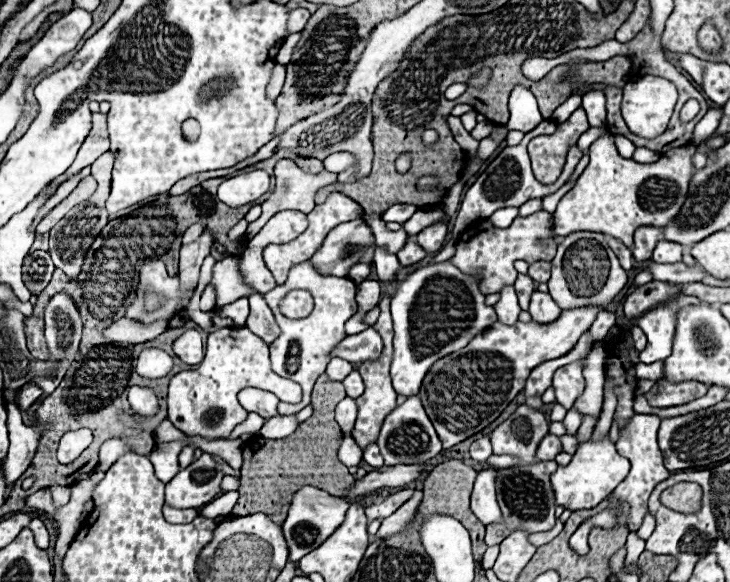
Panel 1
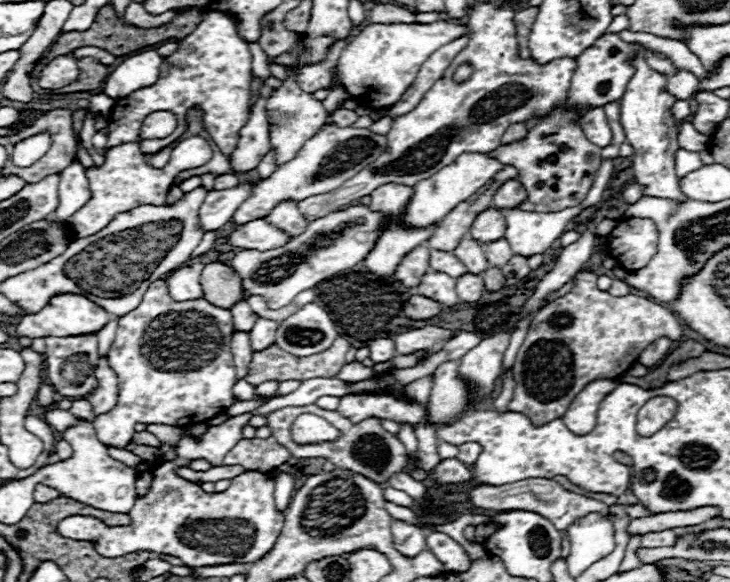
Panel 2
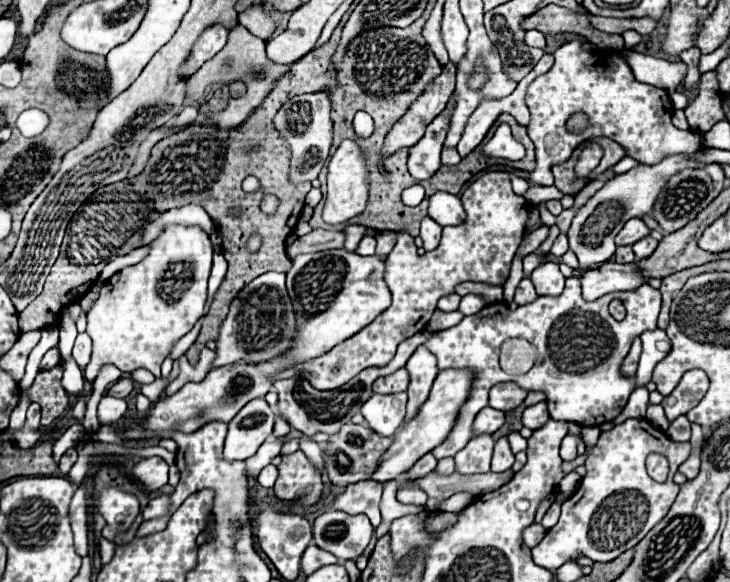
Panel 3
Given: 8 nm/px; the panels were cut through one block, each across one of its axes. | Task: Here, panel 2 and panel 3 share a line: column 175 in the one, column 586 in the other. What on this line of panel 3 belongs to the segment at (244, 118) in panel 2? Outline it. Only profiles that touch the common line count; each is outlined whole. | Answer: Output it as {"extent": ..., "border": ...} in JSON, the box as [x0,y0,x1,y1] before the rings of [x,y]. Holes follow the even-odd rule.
{"extent":[526,40,702,186],"border":[[[578,40],[554,52],[554,66],[528,86],[526,104],[530,108],[528,136],[536,146],[536,168],[526,180],[530,186],[552,186],[552,168],[564,164],[578,144],[600,136],[620,142],[626,154],[642,164],[658,164],[664,156],[672,154],[694,154],[702,146],[698,134],[672,126],[670,118],[674,108],[666,90],[636,82],[618,52],[584,52]],[[576,112],[584,112],[590,118],[590,128],[580,134],[570,134],[566,120]]]}

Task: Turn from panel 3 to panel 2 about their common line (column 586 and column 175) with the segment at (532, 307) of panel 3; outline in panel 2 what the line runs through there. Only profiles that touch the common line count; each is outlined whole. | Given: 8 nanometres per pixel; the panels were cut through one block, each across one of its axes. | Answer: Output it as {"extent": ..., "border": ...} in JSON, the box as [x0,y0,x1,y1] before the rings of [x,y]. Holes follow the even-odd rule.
{"extent":[94,280,236,448],"border":[[[156,280],[154,284],[150,284],[140,306],[118,320],[116,338],[108,352],[108,364],[118,376],[120,398],[110,412],[96,418],[94,428],[98,432],[98,438],[104,444],[126,448],[132,442],[136,424],[186,426],[204,422],[216,416],[216,412],[224,412],[234,402],[232,386],[236,382],[236,370],[230,352],[232,332],[232,312],[228,308],[218,308],[204,298],[174,302],[168,296],[164,280]]]}

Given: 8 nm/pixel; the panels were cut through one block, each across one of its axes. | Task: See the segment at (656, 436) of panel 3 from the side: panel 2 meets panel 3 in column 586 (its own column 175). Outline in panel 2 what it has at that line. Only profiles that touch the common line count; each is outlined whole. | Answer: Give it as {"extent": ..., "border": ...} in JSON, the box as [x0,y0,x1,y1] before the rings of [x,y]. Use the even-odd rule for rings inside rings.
{"extent":[96,378,350,566],"border":[[[308,378],[300,386],[286,394],[272,398],[262,408],[230,418],[226,424],[210,426],[200,440],[184,436],[178,442],[176,458],[172,462],[158,460],[152,470],[152,484],[146,496],[138,496],[134,508],[128,512],[130,524],[118,526],[116,536],[104,536],[102,544],[96,544],[96,550],[104,556],[122,556],[138,550],[148,550],[154,554],[176,556],[188,566],[212,566],[212,564],[230,564],[230,562],[256,562],[276,544],[276,538],[282,532],[284,514],[278,512],[274,500],[274,480],[268,474],[256,472],[256,488],[228,488],[224,492],[204,492],[202,486],[176,474],[176,468],[186,466],[192,460],[208,460],[214,466],[222,464],[226,450],[242,438],[242,426],[248,424],[252,414],[268,414],[286,406],[306,406],[314,404],[320,396],[346,396],[350,394],[350,382],[338,378]]]}

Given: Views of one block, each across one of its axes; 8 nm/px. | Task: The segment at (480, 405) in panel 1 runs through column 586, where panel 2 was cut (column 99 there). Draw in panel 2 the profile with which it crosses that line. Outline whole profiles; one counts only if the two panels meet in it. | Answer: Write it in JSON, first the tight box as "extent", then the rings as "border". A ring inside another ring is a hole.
{"extent":[16,294,110,338],"border":[[[58,294],[50,298],[50,304],[36,314],[28,314],[16,326],[16,332],[26,338],[46,338],[46,336],[78,336],[78,334],[92,334],[102,330],[110,320],[110,314],[102,310],[98,304],[88,300],[86,296],[78,294]]]}

